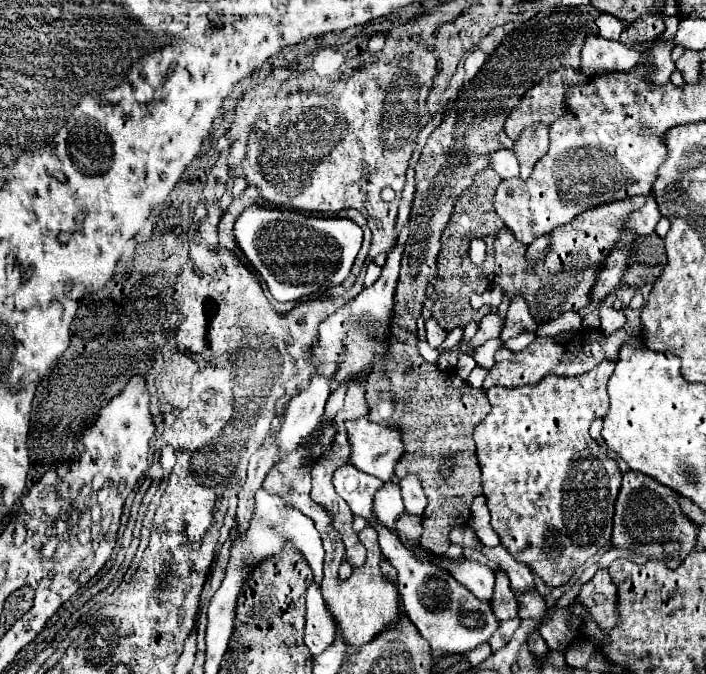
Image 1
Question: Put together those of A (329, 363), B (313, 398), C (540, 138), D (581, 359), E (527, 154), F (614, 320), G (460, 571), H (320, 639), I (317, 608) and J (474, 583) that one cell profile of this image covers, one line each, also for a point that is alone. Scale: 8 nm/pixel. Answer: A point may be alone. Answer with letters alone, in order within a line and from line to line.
A
B
C E
D
F
G J
H I

